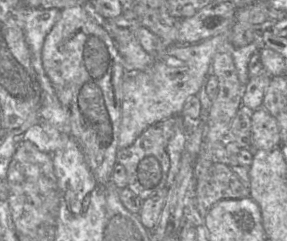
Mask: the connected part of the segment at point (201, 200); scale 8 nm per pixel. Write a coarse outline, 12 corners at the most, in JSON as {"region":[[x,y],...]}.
{"region":[[213,162],[197,178],[197,209],[205,217],[221,200],[250,197],[228,165]]}

